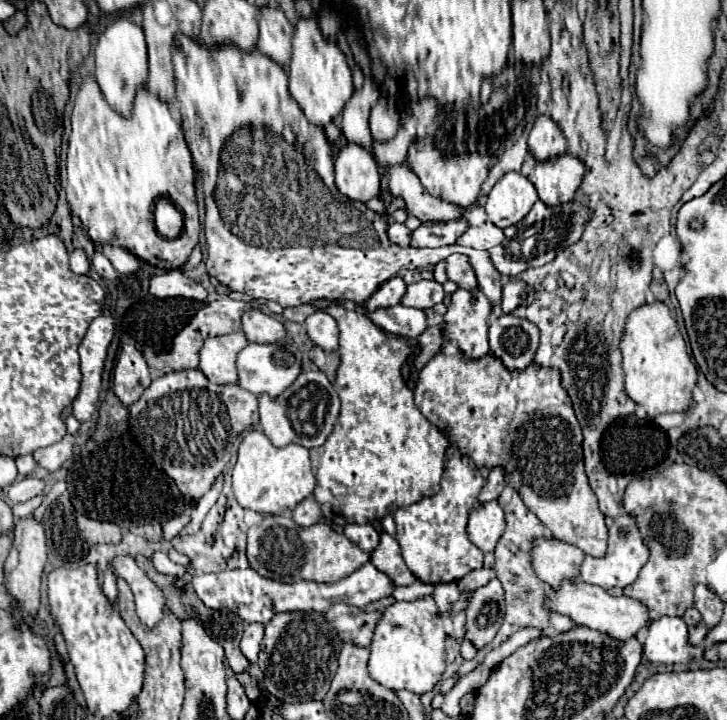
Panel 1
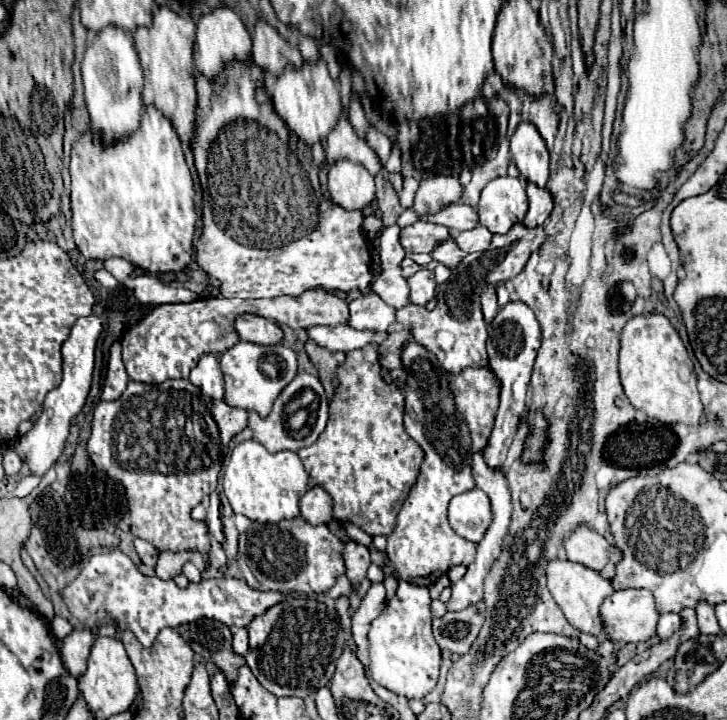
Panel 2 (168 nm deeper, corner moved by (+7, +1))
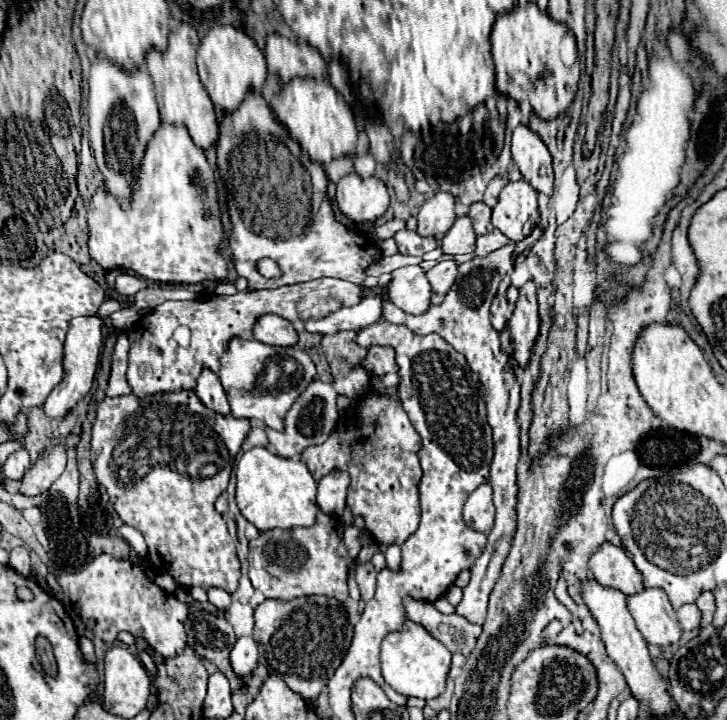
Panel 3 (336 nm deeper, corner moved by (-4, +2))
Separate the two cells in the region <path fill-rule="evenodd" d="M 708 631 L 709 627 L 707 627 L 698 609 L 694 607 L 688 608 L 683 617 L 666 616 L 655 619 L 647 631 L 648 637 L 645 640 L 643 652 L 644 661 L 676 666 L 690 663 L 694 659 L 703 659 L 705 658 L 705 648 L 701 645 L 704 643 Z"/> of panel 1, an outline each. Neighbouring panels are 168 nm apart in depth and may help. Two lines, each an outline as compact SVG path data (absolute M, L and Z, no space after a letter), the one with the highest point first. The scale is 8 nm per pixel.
M694 607L688 608L684 612L682 619L684 619L688 627L689 639L692 645L701 646L704 643L704 638L707 636L709 627L707 627L698 609Z
M661 617L653 620L644 643L644 661L676 666L705 658L705 648L692 645L682 617Z

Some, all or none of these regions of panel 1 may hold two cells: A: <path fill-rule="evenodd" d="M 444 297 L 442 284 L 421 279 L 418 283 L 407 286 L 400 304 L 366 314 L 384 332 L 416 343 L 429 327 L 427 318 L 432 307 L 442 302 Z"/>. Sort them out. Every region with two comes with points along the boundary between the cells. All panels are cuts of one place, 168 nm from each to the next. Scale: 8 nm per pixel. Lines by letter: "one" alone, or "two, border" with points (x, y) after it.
A: two, border (400, 304), (421, 308), (428, 312)

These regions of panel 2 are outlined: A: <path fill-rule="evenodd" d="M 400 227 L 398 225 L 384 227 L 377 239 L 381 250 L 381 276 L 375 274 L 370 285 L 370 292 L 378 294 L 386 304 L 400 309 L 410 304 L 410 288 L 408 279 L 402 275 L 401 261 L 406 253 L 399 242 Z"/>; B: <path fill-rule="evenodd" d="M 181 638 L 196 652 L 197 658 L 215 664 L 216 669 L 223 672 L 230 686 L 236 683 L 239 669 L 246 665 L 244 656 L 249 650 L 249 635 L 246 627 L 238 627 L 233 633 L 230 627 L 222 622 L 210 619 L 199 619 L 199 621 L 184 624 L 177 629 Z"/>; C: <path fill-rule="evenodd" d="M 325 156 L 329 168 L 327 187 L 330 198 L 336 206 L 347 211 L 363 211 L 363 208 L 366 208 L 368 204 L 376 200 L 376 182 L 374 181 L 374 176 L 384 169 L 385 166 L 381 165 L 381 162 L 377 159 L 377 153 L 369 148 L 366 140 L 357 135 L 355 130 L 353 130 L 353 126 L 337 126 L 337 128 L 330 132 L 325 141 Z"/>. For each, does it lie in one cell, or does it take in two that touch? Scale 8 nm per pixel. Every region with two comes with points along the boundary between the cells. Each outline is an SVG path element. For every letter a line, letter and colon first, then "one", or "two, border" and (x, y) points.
A: one
B: two, border (232, 633), (232, 649), (243, 657)
C: two, border (328, 166), (341, 159), (348, 159), (360, 163), (373, 177)

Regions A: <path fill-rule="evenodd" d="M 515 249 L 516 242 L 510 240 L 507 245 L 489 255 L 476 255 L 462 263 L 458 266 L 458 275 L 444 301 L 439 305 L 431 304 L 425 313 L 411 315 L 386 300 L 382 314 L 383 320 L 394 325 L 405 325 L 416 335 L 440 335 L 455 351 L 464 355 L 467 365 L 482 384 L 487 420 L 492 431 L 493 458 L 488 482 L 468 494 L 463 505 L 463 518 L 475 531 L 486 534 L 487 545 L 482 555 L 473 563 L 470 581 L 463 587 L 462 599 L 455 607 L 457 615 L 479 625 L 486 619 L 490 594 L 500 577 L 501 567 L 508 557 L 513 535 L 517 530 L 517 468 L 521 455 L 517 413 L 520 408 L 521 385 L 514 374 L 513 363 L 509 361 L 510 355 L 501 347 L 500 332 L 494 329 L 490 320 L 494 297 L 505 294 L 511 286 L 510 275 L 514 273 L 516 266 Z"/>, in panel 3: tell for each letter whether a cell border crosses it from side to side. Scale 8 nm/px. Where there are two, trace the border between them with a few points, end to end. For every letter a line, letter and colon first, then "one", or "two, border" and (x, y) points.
A: two, border (488, 482), (492, 490), (495, 516), (492, 527), (487, 535)

